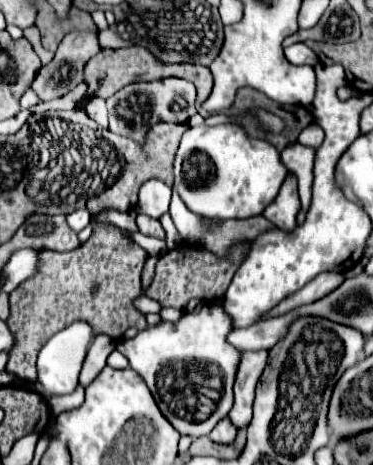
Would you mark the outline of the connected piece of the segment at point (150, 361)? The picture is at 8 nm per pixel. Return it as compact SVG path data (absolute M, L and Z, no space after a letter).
M204 304L198 314L186 312L174 324L162 320L156 326L148 326L140 330L132 340L116 344L116 350L120 350L128 358L130 368L144 378L146 386L150 388L158 408L168 418L168 422L180 434L200 438L200 436L206 436L218 424L218 420L228 416L232 408L232 386L234 386L234 378L238 370L240 352L234 346L228 346L226 342L226 336L230 330L232 330L232 322L228 326L228 314L222 310L222 306Z

